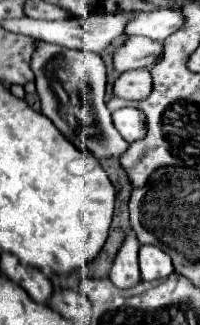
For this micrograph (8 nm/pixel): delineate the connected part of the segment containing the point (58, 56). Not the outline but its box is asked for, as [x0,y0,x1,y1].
[32,42,128,158]

